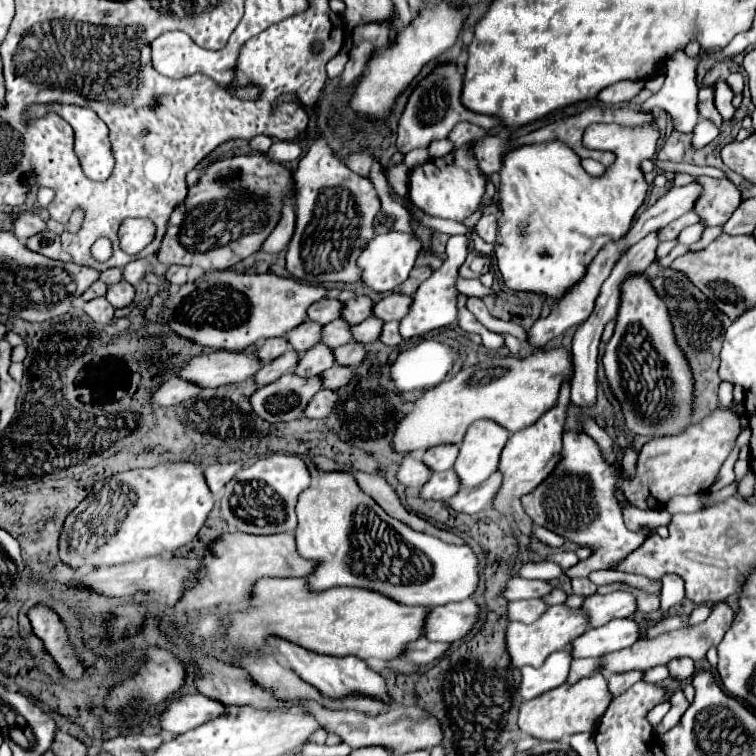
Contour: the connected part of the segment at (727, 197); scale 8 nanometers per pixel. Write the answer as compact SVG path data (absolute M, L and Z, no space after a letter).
M700 176L698 182L704 186L702 196L698 198L696 212L704 221L704 227L724 225L732 216L732 212L740 204L740 190L728 178L708 178Z

